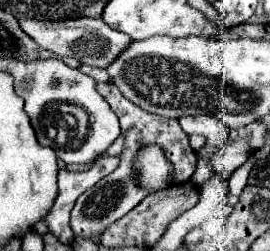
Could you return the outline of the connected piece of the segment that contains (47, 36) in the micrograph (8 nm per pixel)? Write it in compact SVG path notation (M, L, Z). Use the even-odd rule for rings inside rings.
M79 17L79 19L67 19L67 21L39 21L39 19L21 19L21 29L35 39L41 47L57 53L59 57L75 57L81 63L87 63L91 67L107 67L115 57L131 43L131 39L115 29L111 29L103 19L93 17Z

